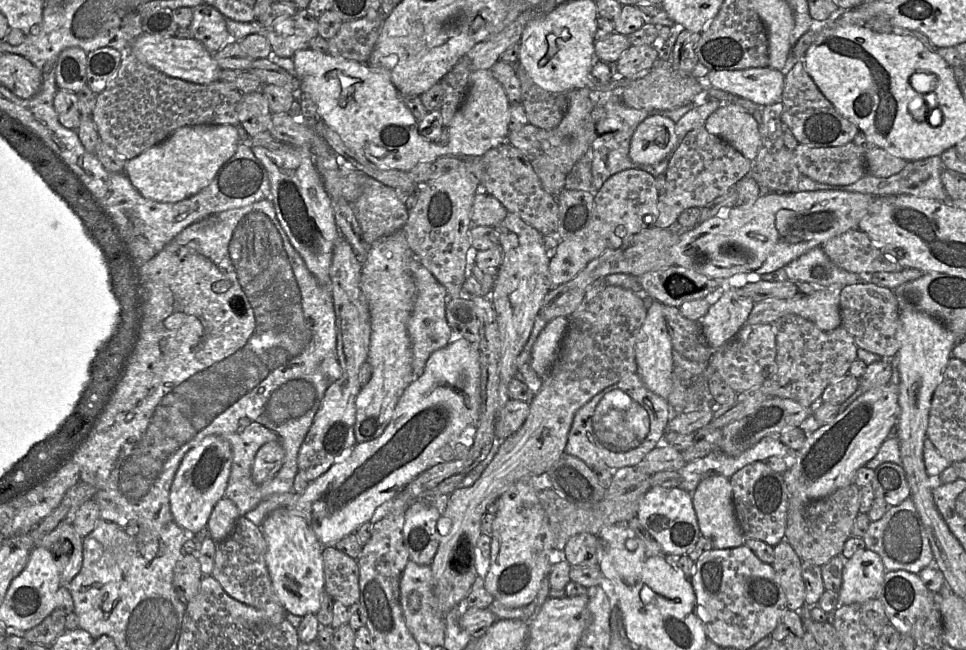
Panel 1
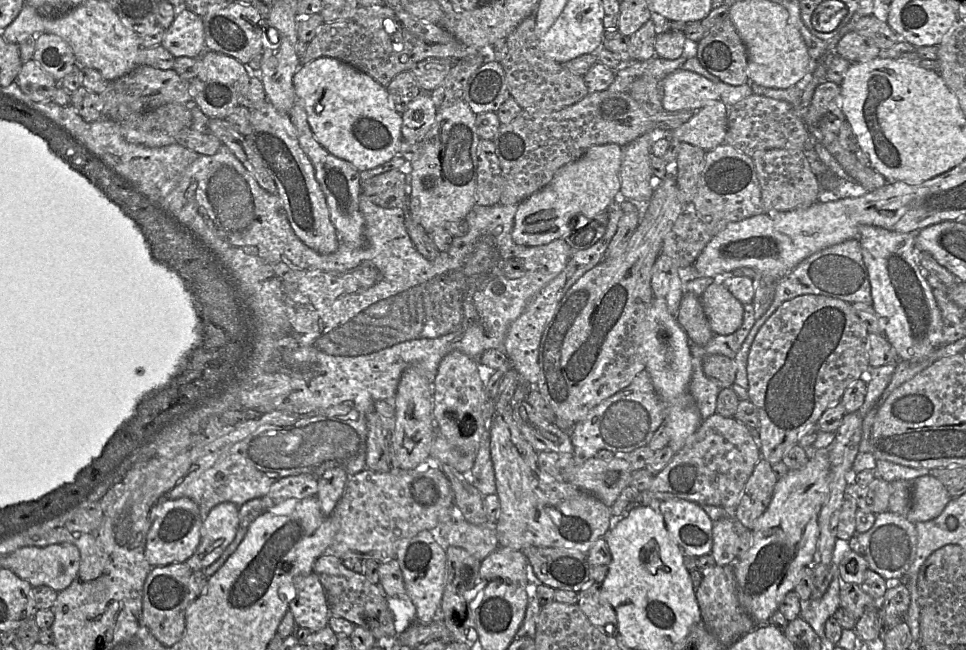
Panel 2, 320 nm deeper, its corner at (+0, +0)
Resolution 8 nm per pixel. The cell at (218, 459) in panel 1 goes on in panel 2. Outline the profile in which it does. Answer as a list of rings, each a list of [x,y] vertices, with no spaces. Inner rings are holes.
[[[182,497],[164,501],[156,508],[156,518],[148,531],[145,558],[152,567],[187,561],[196,551],[201,539],[203,518],[191,499]]]

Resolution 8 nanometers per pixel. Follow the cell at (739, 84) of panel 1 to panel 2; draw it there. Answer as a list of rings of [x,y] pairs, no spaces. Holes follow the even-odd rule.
[[[677,69],[662,80],[663,109],[698,111],[720,100],[714,82],[695,72]]]

